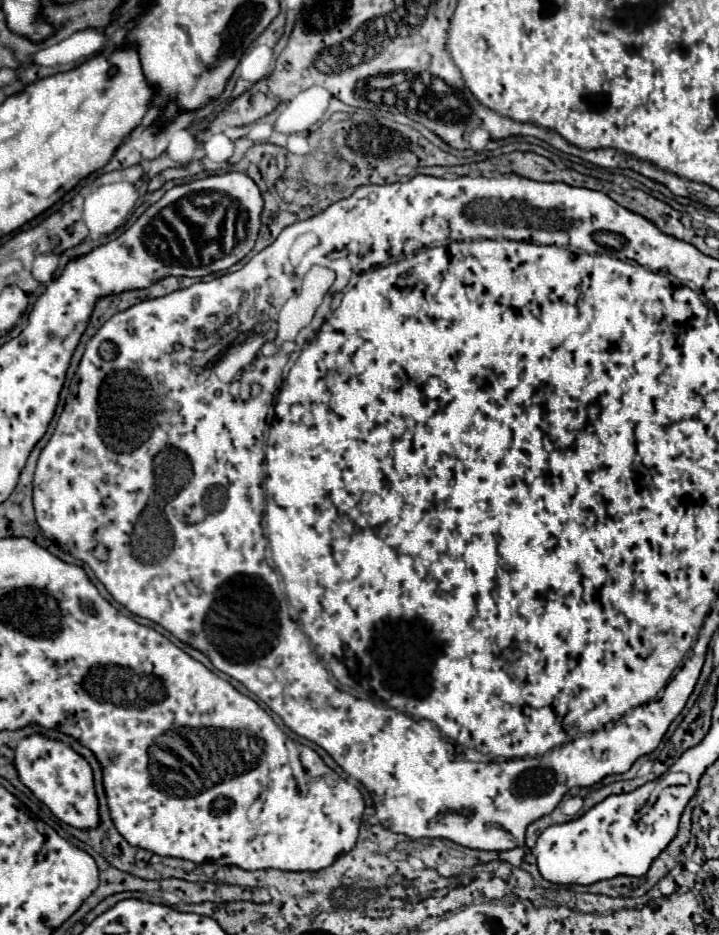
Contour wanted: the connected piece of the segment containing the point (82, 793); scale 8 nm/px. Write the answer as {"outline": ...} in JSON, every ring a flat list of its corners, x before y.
{"outline":[[34,732,16,746,14,766,22,784,30,788,32,794,42,804,46,804,50,812,64,824,70,824,74,828,92,828,96,826,96,822,100,822,92,766,84,756,74,752,70,744]]}

